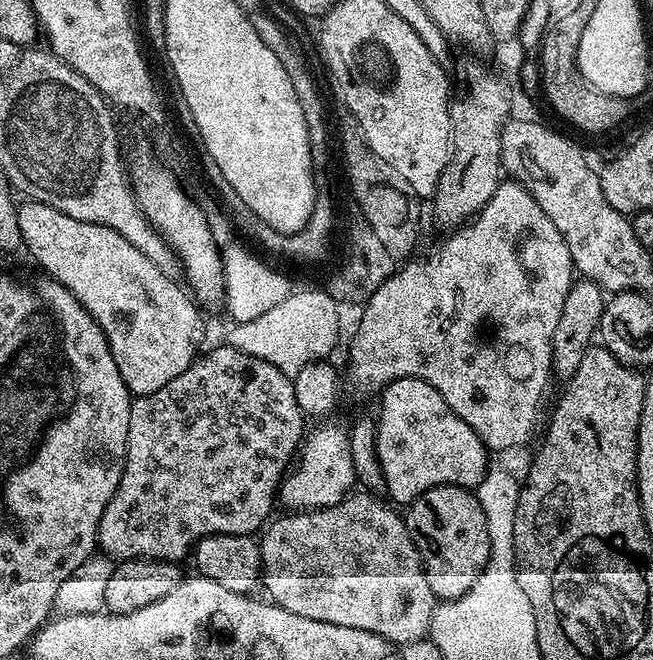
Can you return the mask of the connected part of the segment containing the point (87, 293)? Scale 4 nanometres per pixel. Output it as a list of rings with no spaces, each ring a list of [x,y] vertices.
[[[21,201],[17,205],[16,214],[21,245],[25,249],[28,247],[29,254],[48,271],[45,273],[66,286],[78,298],[80,304],[84,305],[85,310],[100,323],[100,329],[108,339],[114,362],[118,362],[118,374],[122,374],[122,382],[126,382],[133,397],[162,390],[166,382],[178,378],[182,370],[190,367],[201,351],[200,343],[204,340],[201,309],[193,297],[183,287],[180,289],[173,277],[162,274],[162,270],[158,270],[154,262],[150,262],[150,258],[146,258],[146,254],[138,250],[138,246],[130,246],[130,242],[126,242],[122,234],[106,226],[79,222],[78,219],[70,218],[45,203]]]

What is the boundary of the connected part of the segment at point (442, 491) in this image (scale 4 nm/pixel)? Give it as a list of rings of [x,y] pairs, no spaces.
[[[453,484],[427,488],[417,500],[407,505],[404,525],[424,562],[430,590],[437,601],[456,600],[474,586],[478,574],[490,558],[490,534],[486,530],[486,514],[475,491]]]

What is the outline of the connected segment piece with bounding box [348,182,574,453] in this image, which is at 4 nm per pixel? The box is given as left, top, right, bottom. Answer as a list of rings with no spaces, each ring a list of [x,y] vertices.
[[[501,182],[494,190],[490,202],[486,202],[482,206],[482,210],[477,212],[471,220],[459,225],[441,244],[436,244],[429,250],[428,256],[420,256],[409,259],[407,263],[399,267],[388,280],[384,280],[371,295],[367,297],[366,303],[363,305],[364,313],[360,316],[360,321],[356,324],[356,333],[352,336],[352,345],[348,348],[348,372],[352,375],[352,380],[364,392],[379,393],[381,390],[393,384],[396,380],[401,380],[407,376],[413,376],[415,380],[425,380],[430,386],[434,386],[434,390],[438,390],[438,394],[442,394],[442,398],[446,402],[446,406],[450,406],[450,410],[454,410],[454,414],[458,414],[458,418],[462,418],[462,422],[466,422],[466,426],[470,426],[470,430],[474,430],[474,434],[478,434],[478,438],[484,443],[485,448],[493,453],[504,452],[507,448],[520,448],[532,435],[536,432],[536,427],[540,424],[540,411],[544,408],[544,395],[548,392],[548,380],[553,379],[552,375],[552,343],[554,342],[554,330],[558,326],[558,318],[562,318],[562,306],[566,302],[566,294],[572,289],[574,283],[574,269],[572,267],[572,259],[570,258],[570,250],[566,246],[566,242],[562,238],[562,234],[558,234],[558,226],[554,226],[554,222],[550,222],[550,218],[546,218],[546,210],[542,210],[542,206],[538,206],[538,202],[532,197],[523,185],[517,182]]]

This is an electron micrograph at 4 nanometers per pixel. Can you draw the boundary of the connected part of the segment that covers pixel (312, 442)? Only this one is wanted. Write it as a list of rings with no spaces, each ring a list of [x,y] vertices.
[[[324,424],[317,432],[309,431],[305,435],[290,471],[280,482],[278,500],[288,507],[285,509],[329,508],[342,502],[353,491],[357,478],[348,434],[347,427],[335,428],[332,424]]]

